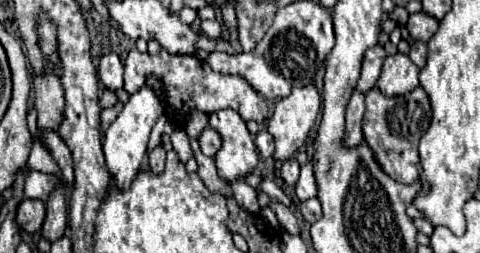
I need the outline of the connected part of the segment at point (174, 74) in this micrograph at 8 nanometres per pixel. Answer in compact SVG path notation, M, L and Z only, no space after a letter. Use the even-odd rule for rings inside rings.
M130 50L124 68L124 88L128 94L134 94L138 88L146 86L146 78L150 74L154 74L160 80L164 90L164 102L168 104L168 116L178 124L184 124L192 110L212 114L222 108L232 108L242 116L242 120L254 120L258 124L262 124L268 118L266 100L258 92L254 92L242 76L214 72L208 66L208 62L200 60L198 56L172 56L166 50L162 50L158 56L150 56L148 52L140 54L138 50Z

